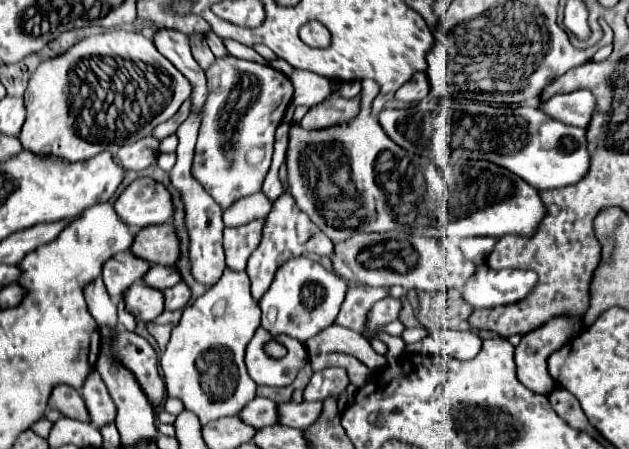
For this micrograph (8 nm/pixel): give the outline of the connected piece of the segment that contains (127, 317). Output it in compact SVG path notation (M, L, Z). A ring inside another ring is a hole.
M123 300L119 302L119 324L125 328L125 330L135 330L135 318L129 314L129 312L125 312L125 306L123 306Z

